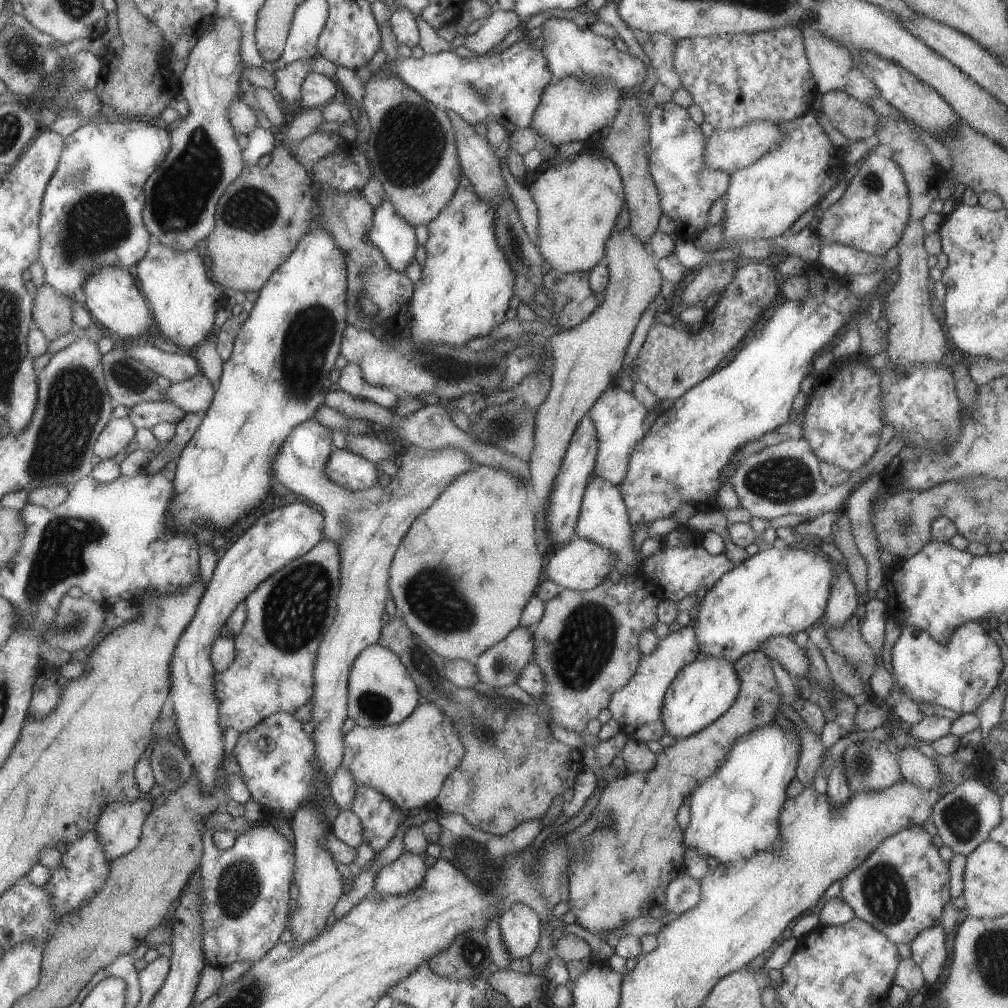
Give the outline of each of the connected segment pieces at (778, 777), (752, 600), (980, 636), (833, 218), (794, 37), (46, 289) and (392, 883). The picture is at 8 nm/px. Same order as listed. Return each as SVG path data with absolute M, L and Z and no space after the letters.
M777 723L754 729L735 740L727 761L695 789L687 803L691 810L690 824L683 833L683 845L694 848L704 858L716 858L719 863L733 867L742 860L751 859L758 853L782 849L783 838L779 823L780 813L786 799L786 788L797 776L797 764L801 749L799 731L797 737L780 729Z
M762 547L760 552L751 556L745 561L730 569L711 589L707 590L704 599L701 600L698 606L698 614L695 621L693 620L692 628L695 630L697 647L699 648L698 656L702 654L704 657L719 658L735 663L745 654L762 651L765 647L765 642L777 636L795 636L801 630L807 631L818 618L822 617L826 610L826 605L829 597L829 588L833 576L832 566L828 564L828 560L822 554L814 554L811 551L792 550L792 548L777 549L776 547Z
M974 621L955 629L947 643L938 642L927 632L906 625L892 646L891 657L894 680L908 698L917 703L940 704L959 715L978 710L997 687L1004 668L1000 647L982 625Z
M874 152L865 157L857 174L849 180L841 198L821 213L821 219L814 231L822 238L822 243L840 243L874 256L882 256L892 247L896 247L908 219L910 218L910 199L908 185L902 169L886 156L878 156Z
M786 25L781 29L769 30L763 33L740 33L737 35L720 35L720 36L707 36L707 37L694 37L687 39L678 39L677 47L675 48L675 61L677 71L679 72L682 87L686 88L692 95L693 103L697 104L704 113L705 121L710 123L714 129L735 129L740 128L743 124L750 121L769 120L775 123L788 122L804 116L808 111L813 110L813 105L817 97L820 96L817 84L811 71L809 57L805 49L805 40L803 32L794 25Z
M50 283L37 287L33 299L33 319L37 327L52 342L68 334L75 323L72 321L72 303L70 297L60 294Z
M405 850L394 862L379 868L375 874L374 890L378 891L380 896L396 896L418 888L427 871L424 861L426 855Z

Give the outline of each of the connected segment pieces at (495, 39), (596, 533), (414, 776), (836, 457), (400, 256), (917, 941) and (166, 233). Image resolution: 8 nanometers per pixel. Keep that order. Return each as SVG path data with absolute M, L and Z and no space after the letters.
M495 8L476 33L465 37L465 47L476 55L486 55L517 26L521 26L521 18L514 11Z
M593 473L586 485L575 534L609 548L618 557L621 567L627 567L634 562L636 556L632 539L634 529L630 524L630 517L621 490L600 475Z
M419 704L400 724L363 727L356 725L344 735L341 766L355 778L355 783L385 794L404 811L423 809L432 802L448 774L464 762L464 745L452 721L434 704Z
M859 351L859 357L834 361L819 375L808 394L804 409L803 438L822 461L855 471L871 459L880 444L883 422L882 370L872 368Z
M386 196L374 209L373 225L368 236L395 271L405 272L416 252L414 230L415 226L394 208Z
M941 924L923 930L912 942L912 958L922 969L925 981L936 984L948 962L946 936Z
M215 16L201 31L196 46L189 52L187 65L179 79L181 94L188 103L188 115L170 127L170 150L163 163L146 179L143 186L143 219L151 239L180 252L196 249L198 242L206 240L214 230L217 202L233 180L242 174L244 168L241 155L243 149L236 141L237 132L229 119L230 105L240 99L238 82L243 78L245 69L241 57L241 28L232 17Z

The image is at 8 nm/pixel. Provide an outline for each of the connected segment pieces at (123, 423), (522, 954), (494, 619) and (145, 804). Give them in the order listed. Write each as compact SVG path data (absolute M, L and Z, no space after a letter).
M130 417L112 419L106 428L102 429L98 440L94 443L95 455L102 459L111 459L120 450L126 449L134 440L137 428Z
M513 904L498 921L501 938L512 959L528 958L540 938L541 918L529 906Z
M475 464L471 471L461 474L456 480L453 480L436 499L436 502L414 520L396 550L389 570L389 589L398 613L408 628L443 659L464 659L474 664L485 650L504 640L510 632L520 626L522 610L530 598L536 595L535 592L540 584L540 574L542 574L543 552L538 544L537 519L534 518L534 514L528 507L528 491L526 483L522 483L504 469Z
M143 795L133 803L110 803L103 807L95 830L110 862L140 844L144 821L153 808L153 801Z

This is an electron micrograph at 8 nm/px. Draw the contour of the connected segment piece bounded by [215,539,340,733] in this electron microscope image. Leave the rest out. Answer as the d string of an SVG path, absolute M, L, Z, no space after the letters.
M322 539L306 554L292 559L288 564L278 569L274 574L271 574L268 579L261 582L259 587L245 598L247 619L242 632L235 638L235 661L224 672L215 672L215 689L217 690L217 699L219 700L219 721L223 731L228 726L231 726L241 733L262 722L267 716L279 712L293 713L298 707L311 702L314 690L313 670L317 652L323 636L326 634L328 628L330 628L330 624L334 620L334 614L336 614L336 598L338 598L338 590L340 590L338 576L340 576L340 552L338 552L338 545L334 541L330 542L328 539Z

